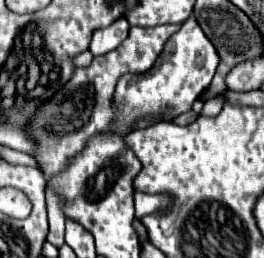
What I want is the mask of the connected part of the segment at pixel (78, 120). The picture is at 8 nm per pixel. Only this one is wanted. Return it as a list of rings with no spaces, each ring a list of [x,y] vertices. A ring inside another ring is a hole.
[[[158,25],[152,29],[132,27],[130,35],[118,49],[102,57],[94,57],[90,67],[78,67],[72,79],[64,85],[64,89],[52,97],[52,103],[46,103],[44,109],[36,113],[36,123],[32,123],[32,135],[36,135],[40,143],[44,143],[44,151],[36,155],[36,161],[46,177],[64,171],[68,163],[76,157],[76,153],[86,147],[88,139],[96,135],[106,135],[106,131],[116,131],[120,111],[114,105],[114,87],[118,77],[124,73],[148,71],[160,57],[160,51],[164,49],[170,35],[174,35],[178,29],[180,25]]]

